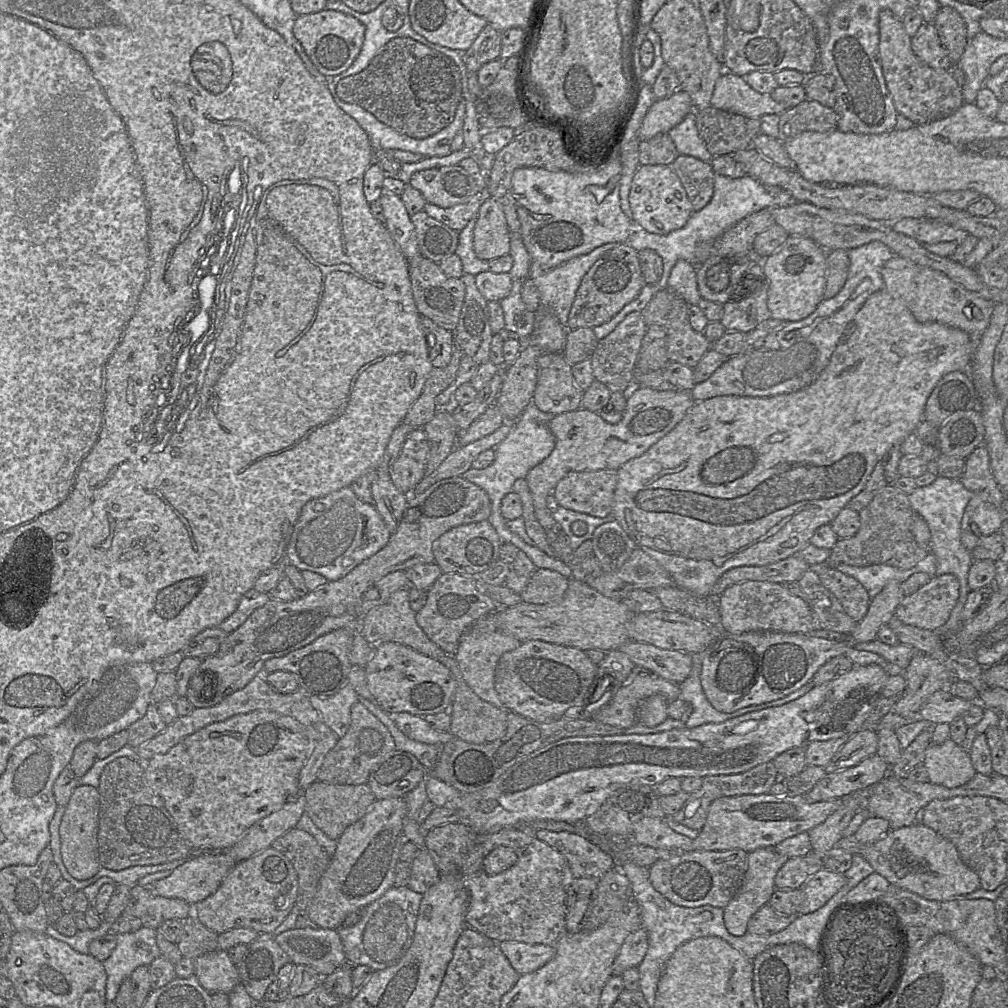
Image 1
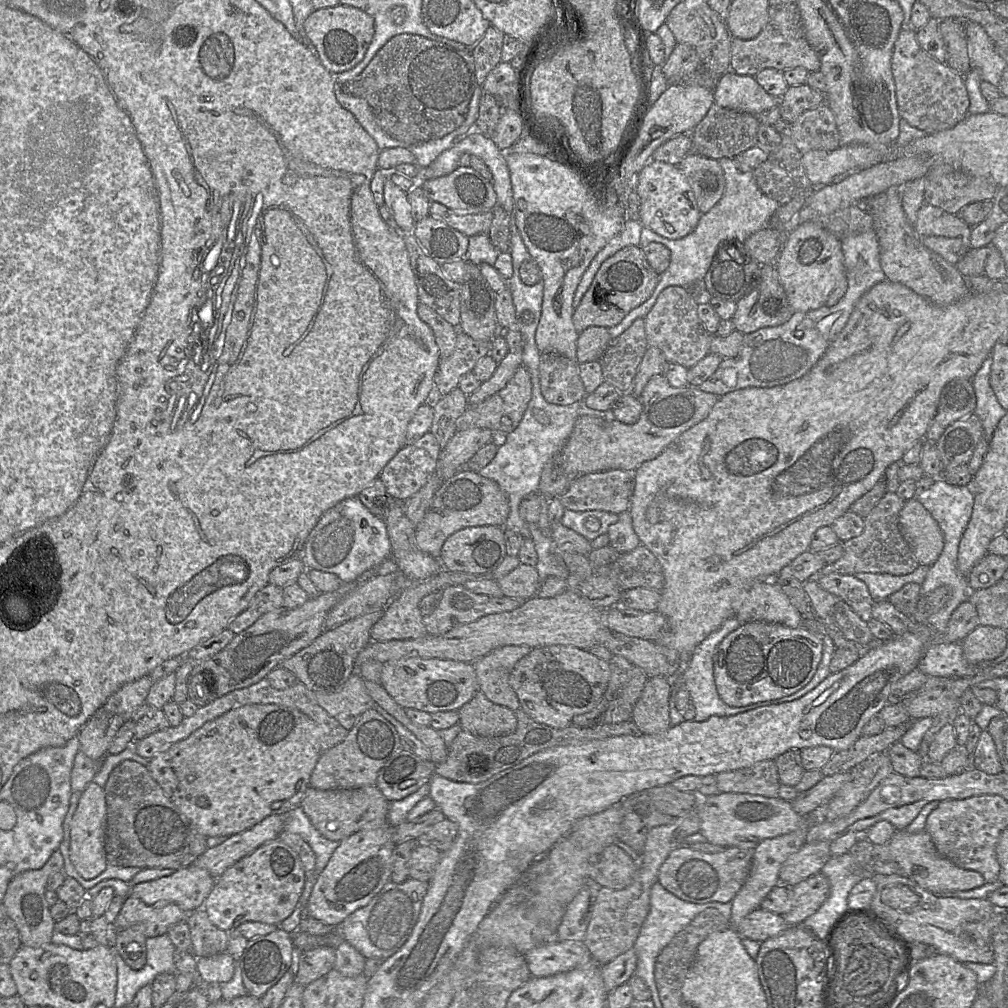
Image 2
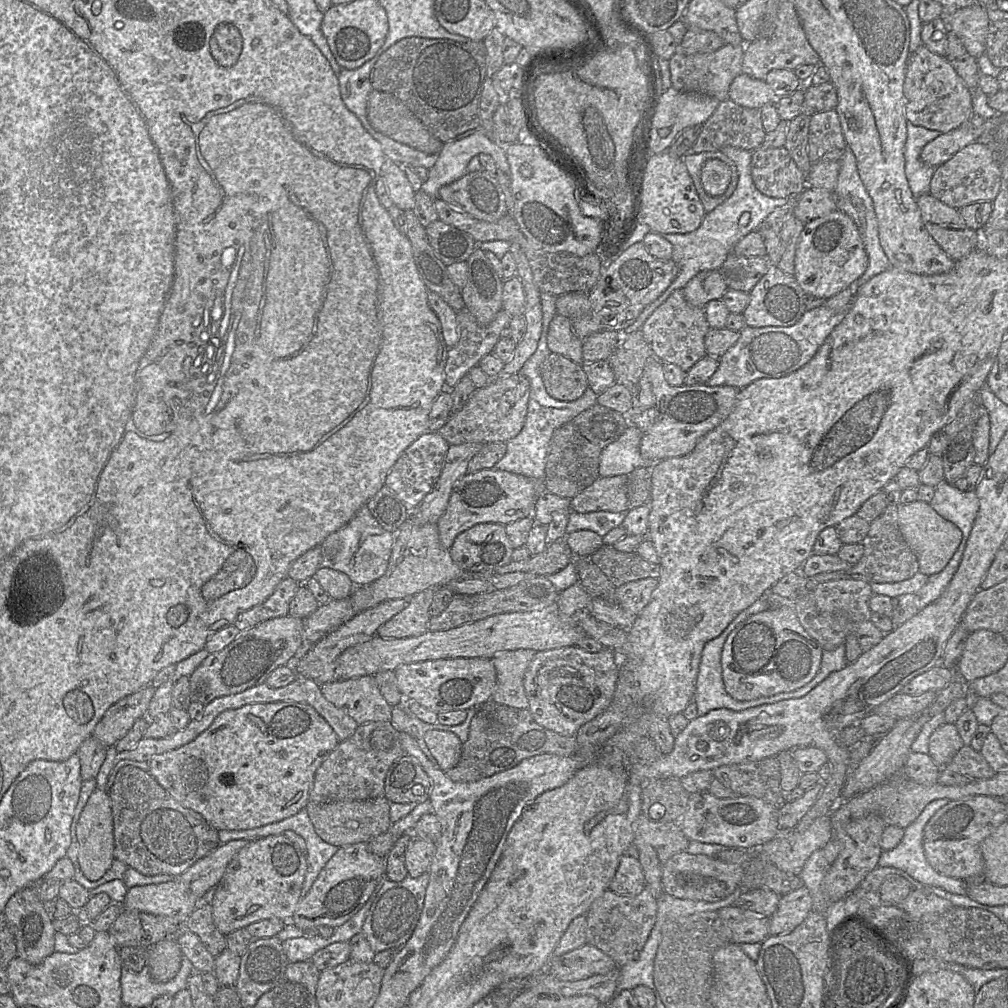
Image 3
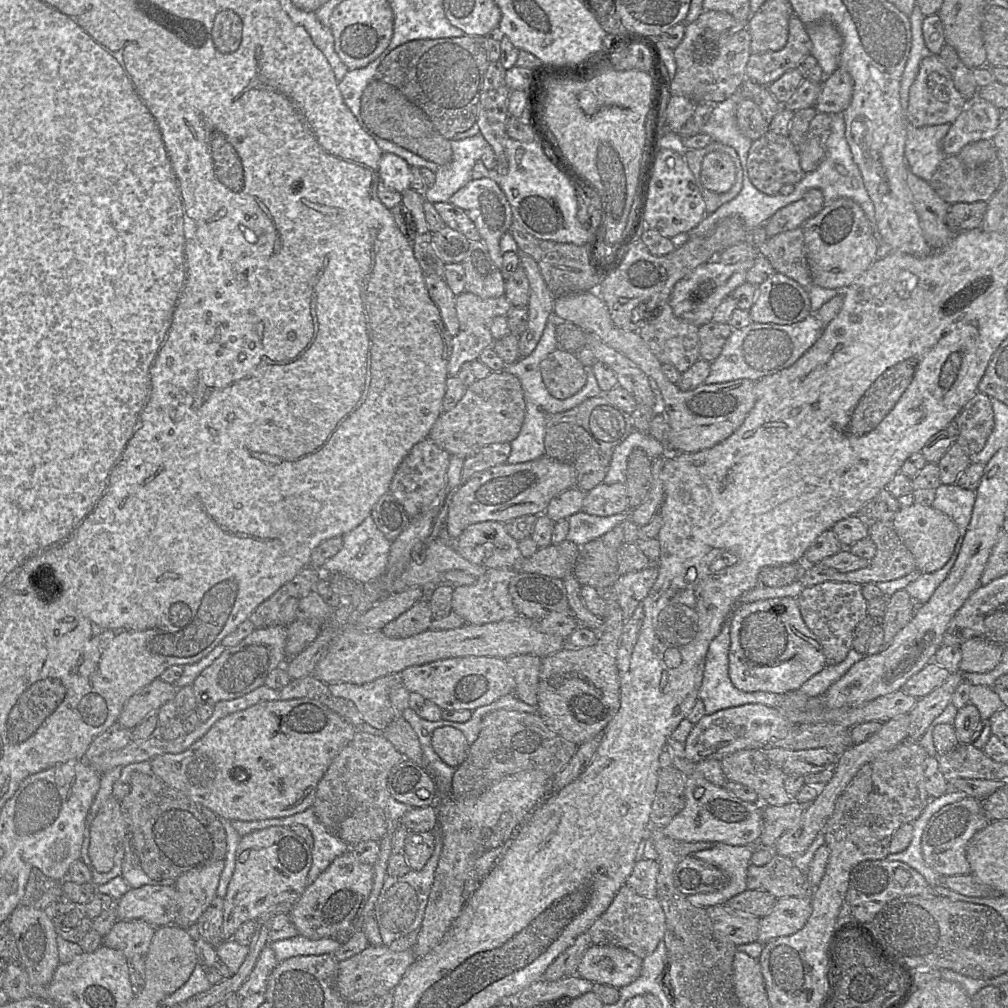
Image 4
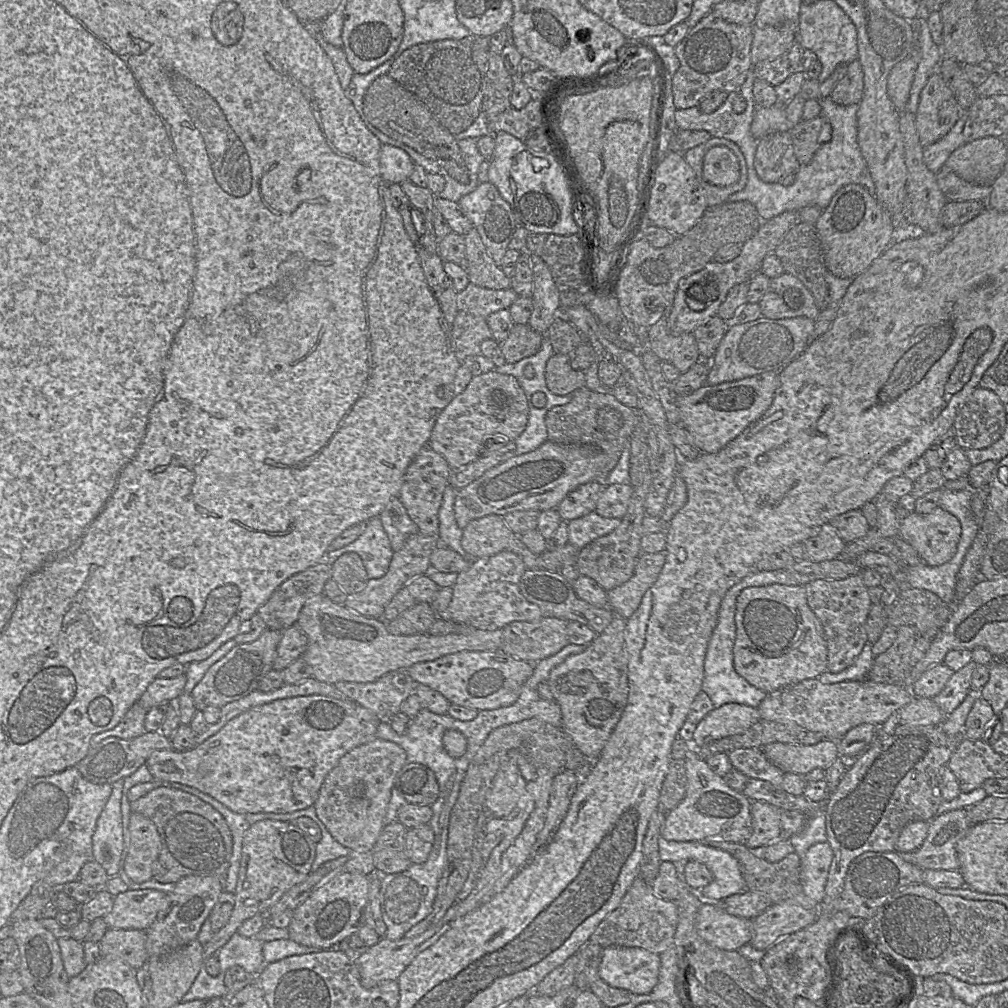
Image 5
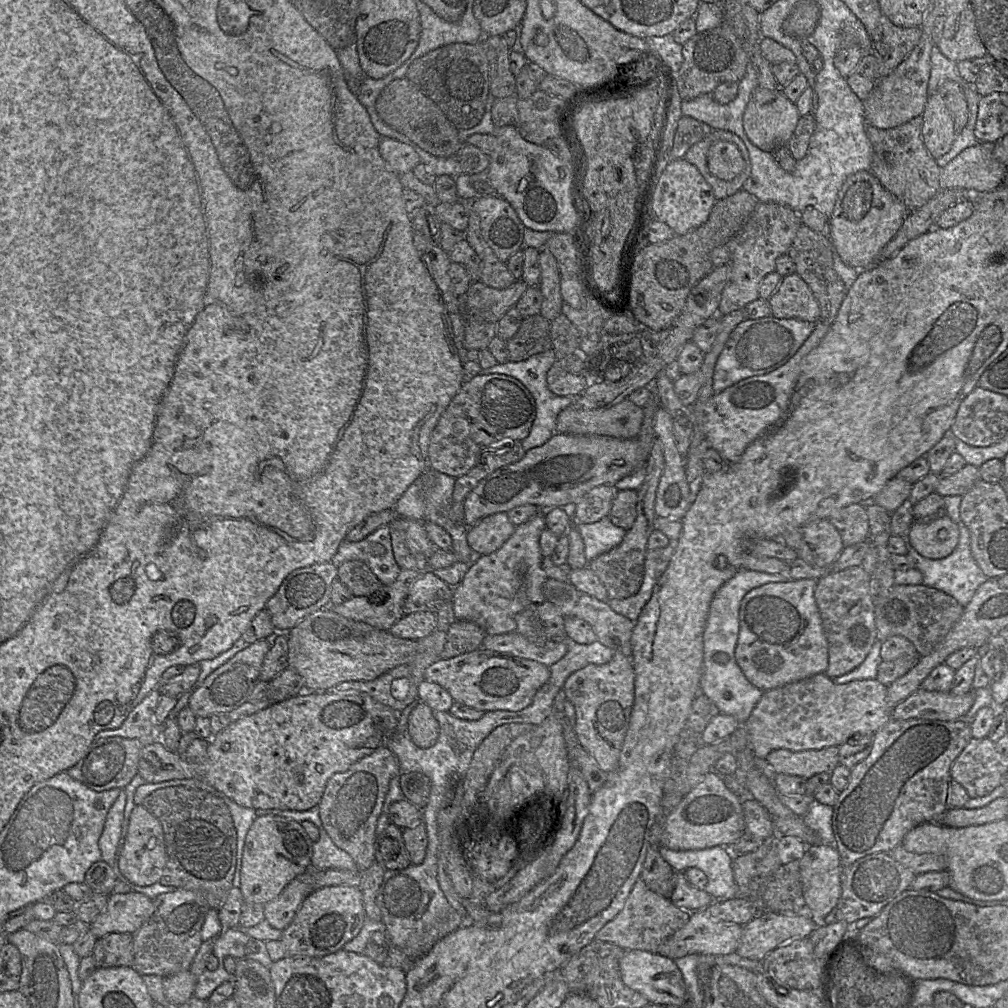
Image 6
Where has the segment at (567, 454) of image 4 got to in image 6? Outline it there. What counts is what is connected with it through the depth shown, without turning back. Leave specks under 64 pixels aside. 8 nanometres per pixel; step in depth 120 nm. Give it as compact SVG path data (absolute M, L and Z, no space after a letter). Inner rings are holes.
M628 399L615 401L611 405L586 409L572 403L563 409L556 418L556 432L573 435L604 435L620 439L637 438L643 421L643 407Z

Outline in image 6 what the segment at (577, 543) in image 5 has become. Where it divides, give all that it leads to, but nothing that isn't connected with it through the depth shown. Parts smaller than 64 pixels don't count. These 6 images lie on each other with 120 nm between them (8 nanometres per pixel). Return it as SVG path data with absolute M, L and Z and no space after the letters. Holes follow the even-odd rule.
M608 517L595 523L572 522L572 525L582 537L588 562L618 546L626 534L626 530L615 526Z

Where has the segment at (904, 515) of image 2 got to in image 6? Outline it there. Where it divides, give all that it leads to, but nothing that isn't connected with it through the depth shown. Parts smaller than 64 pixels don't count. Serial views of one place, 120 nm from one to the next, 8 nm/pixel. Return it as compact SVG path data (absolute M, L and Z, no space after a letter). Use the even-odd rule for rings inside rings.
M945 515L927 523L914 522L907 535L907 542L922 557L943 559L957 547L959 535L958 525Z

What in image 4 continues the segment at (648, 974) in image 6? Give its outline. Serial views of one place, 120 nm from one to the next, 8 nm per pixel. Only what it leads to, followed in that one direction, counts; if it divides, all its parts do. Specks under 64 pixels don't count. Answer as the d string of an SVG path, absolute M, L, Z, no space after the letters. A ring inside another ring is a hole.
M592 944L583 954L576 975L593 983L624 987L639 976L640 957L629 950L609 944Z

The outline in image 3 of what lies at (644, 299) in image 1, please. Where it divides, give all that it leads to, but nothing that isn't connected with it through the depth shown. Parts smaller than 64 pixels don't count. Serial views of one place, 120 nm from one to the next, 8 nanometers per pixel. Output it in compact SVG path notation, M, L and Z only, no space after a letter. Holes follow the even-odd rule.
M724 147L721 152L731 159L739 174L739 181L733 194L713 211L705 214L701 225L693 232L686 234L661 234L673 246L672 260L678 267L678 274L670 286L652 303L647 305L635 321L628 326L621 335L640 330L645 320L660 306L672 292L683 289L686 284L699 272L705 270L719 270L738 241L755 231L760 223L775 209L789 202L786 198L772 198L762 194L754 185L751 176L752 152L735 147Z

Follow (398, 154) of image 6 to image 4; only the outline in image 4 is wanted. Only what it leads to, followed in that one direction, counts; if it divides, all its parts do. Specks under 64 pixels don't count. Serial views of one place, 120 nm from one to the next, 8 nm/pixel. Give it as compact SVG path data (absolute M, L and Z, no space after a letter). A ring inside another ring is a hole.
M383 152L379 161L379 181L396 192L411 188L412 173L409 164L396 154Z

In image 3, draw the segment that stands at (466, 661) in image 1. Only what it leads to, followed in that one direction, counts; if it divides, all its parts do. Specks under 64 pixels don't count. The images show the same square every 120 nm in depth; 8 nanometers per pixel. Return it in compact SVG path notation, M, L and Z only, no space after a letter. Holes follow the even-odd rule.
M518 649L500 652L492 658L497 675L492 701L518 710L528 709L523 679L535 653L531 649Z

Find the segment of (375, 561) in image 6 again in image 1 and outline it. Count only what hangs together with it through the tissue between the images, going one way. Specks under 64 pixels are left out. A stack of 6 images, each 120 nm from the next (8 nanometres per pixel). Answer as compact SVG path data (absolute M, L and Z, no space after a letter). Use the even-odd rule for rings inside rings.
M350 486L308 501L294 524L286 547L287 562L336 581L381 550L391 532L373 504L361 501Z

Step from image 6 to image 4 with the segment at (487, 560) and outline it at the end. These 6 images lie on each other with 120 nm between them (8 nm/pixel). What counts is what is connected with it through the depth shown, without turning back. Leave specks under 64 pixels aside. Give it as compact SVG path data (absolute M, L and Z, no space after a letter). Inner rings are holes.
M493 568L477 578L474 584L457 586L452 597L452 612L463 618L466 624L482 625L522 617L509 595L509 583L516 571L512 568Z

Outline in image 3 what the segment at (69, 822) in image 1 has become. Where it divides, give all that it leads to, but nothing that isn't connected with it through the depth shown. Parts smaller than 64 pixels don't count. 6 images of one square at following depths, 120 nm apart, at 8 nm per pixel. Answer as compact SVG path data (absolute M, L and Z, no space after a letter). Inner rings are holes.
M96 788L89 796L76 825L78 863L83 875L90 881L99 880L114 860L114 826L111 801L105 790Z

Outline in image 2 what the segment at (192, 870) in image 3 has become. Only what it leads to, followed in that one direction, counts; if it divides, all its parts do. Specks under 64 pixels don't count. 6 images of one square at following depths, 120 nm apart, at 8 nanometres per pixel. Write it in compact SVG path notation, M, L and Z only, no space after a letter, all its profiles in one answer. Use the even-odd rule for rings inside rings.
M285 814L270 815L241 833L229 836L212 848L208 848L192 865L204 869L217 879L225 870L261 845L276 839L284 830Z

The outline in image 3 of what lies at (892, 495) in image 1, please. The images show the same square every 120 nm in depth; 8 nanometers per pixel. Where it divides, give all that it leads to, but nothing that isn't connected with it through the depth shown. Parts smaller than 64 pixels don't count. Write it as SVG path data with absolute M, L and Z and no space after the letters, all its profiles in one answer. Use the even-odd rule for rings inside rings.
M888 505L879 516L877 516L873 521L871 521L869 523L869 531L861 543L864 547L864 552L863 556L856 564L852 565L847 570L829 571L816 574L813 577L808 577L807 582L808 579L813 579L818 583L836 579L855 579L867 583L898 582L912 577L919 571L918 559L915 553L911 550L911 548L907 544L907 542L904 540L899 530L898 506Z

